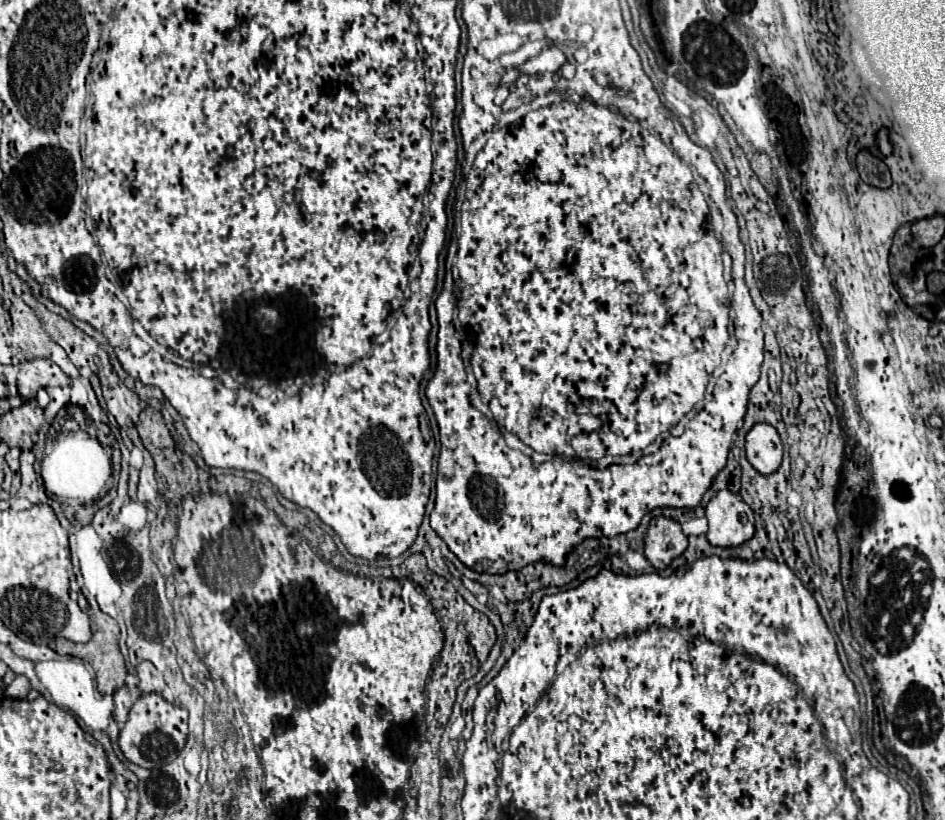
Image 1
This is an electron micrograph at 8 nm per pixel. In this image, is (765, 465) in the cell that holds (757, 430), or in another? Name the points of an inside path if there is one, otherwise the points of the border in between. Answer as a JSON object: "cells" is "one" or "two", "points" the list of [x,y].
{"cells":"one","points":[[763,448]]}

